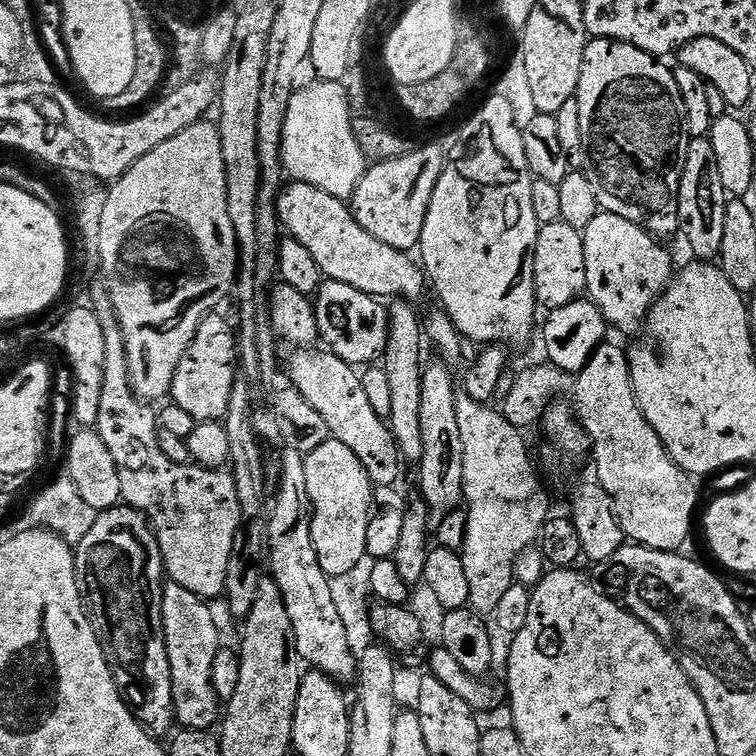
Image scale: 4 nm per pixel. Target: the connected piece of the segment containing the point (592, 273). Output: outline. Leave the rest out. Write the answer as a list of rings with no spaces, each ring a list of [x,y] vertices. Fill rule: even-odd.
[[[602,210],[582,230],[586,250],[586,296],[602,310],[604,319],[620,332],[641,331],[656,299],[672,283],[672,256],[643,224]]]

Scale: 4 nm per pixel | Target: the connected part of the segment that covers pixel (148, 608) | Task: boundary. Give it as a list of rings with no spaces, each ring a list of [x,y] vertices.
[[[117,506],[106,510],[97,515],[94,526],[90,526],[90,534],[86,534],[86,538],[82,538],[80,544],[75,545],[76,554],[76,579],[80,582],[80,590],[86,601],[86,607],[90,613],[92,626],[96,630],[96,636],[100,640],[100,645],[104,651],[106,662],[112,671],[112,677],[116,679],[116,684],[120,687],[120,695],[123,696],[125,702],[135,715],[135,718],[149,732],[156,736],[163,736],[170,726],[175,723],[174,694],[172,693],[172,679],[170,678],[170,658],[166,650],[166,638],[164,637],[164,627],[162,626],[162,594],[164,593],[164,585],[166,583],[166,573],[164,571],[164,559],[162,558],[162,550],[159,542],[156,541],[156,529],[149,522],[147,516],[144,516],[137,508],[129,508],[127,506]]]

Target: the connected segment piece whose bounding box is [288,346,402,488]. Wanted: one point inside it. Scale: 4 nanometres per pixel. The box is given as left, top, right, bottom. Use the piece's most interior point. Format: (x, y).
(334, 387)

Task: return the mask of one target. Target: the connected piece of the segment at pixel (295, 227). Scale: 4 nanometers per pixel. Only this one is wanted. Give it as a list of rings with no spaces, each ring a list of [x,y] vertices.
[[[299,182],[281,187],[280,196],[276,199],[276,216],[281,229],[298,242],[302,242],[302,246],[306,246],[310,254],[314,254],[314,260],[318,262],[321,273],[327,279],[346,282],[348,286],[354,286],[356,290],[362,290],[377,298],[403,298],[409,302],[417,302],[416,300],[423,298],[424,284],[426,288],[426,273],[423,267],[415,259],[412,261],[408,252],[398,250],[394,246],[386,246],[386,242],[378,242],[374,234],[362,230],[351,207],[345,201],[326,194],[326,190]]]

